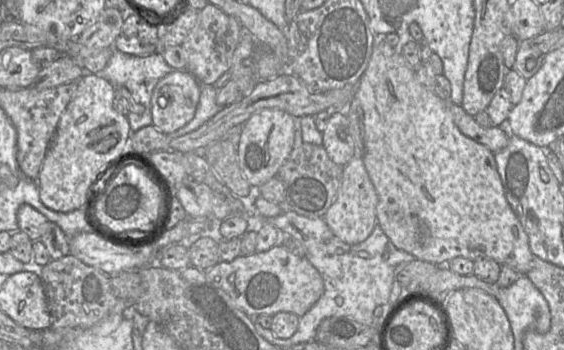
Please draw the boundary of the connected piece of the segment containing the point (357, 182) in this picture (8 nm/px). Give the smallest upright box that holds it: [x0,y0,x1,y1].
[323,157,378,245]

